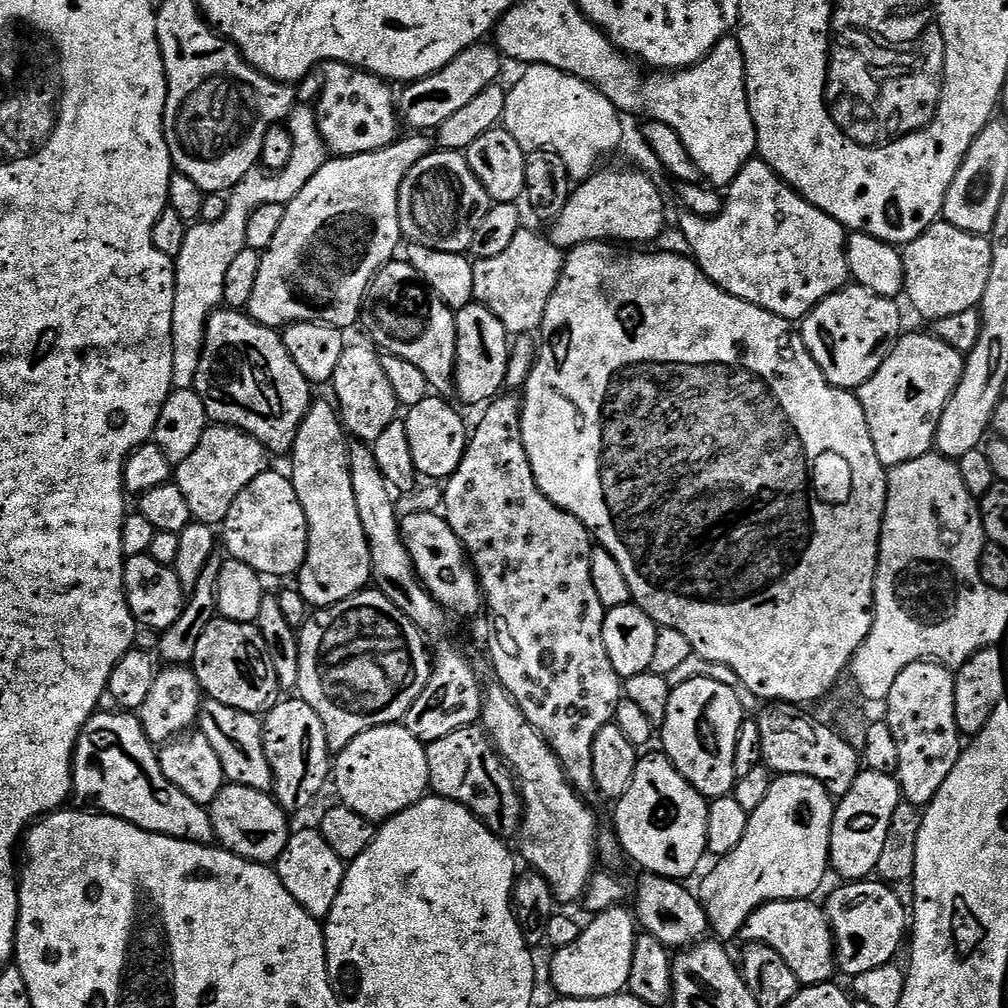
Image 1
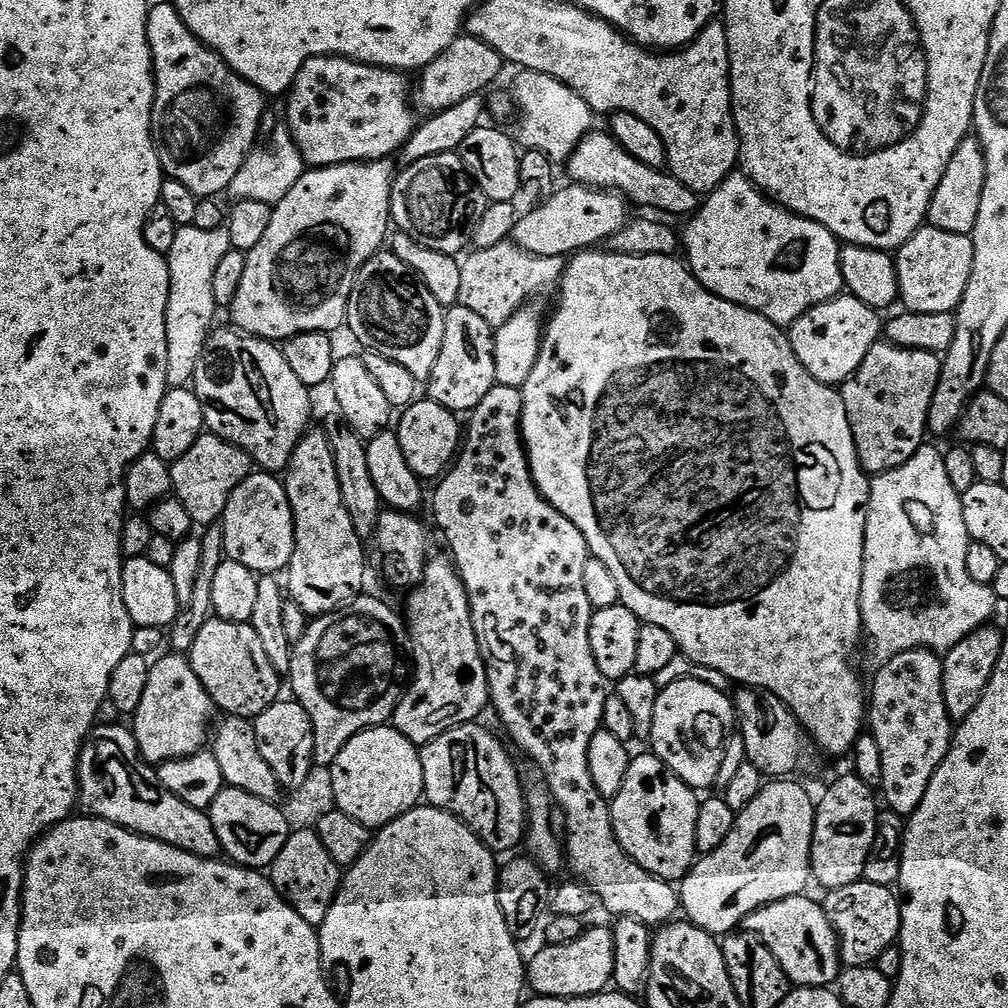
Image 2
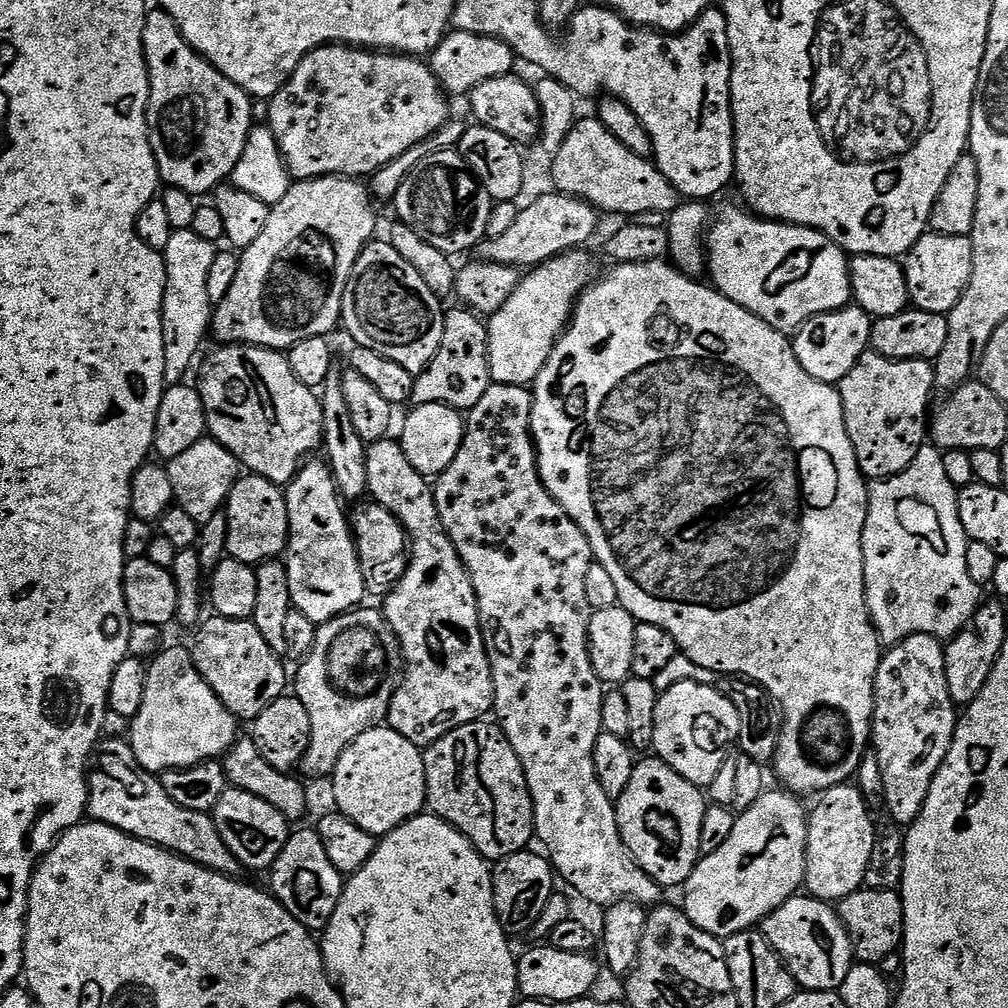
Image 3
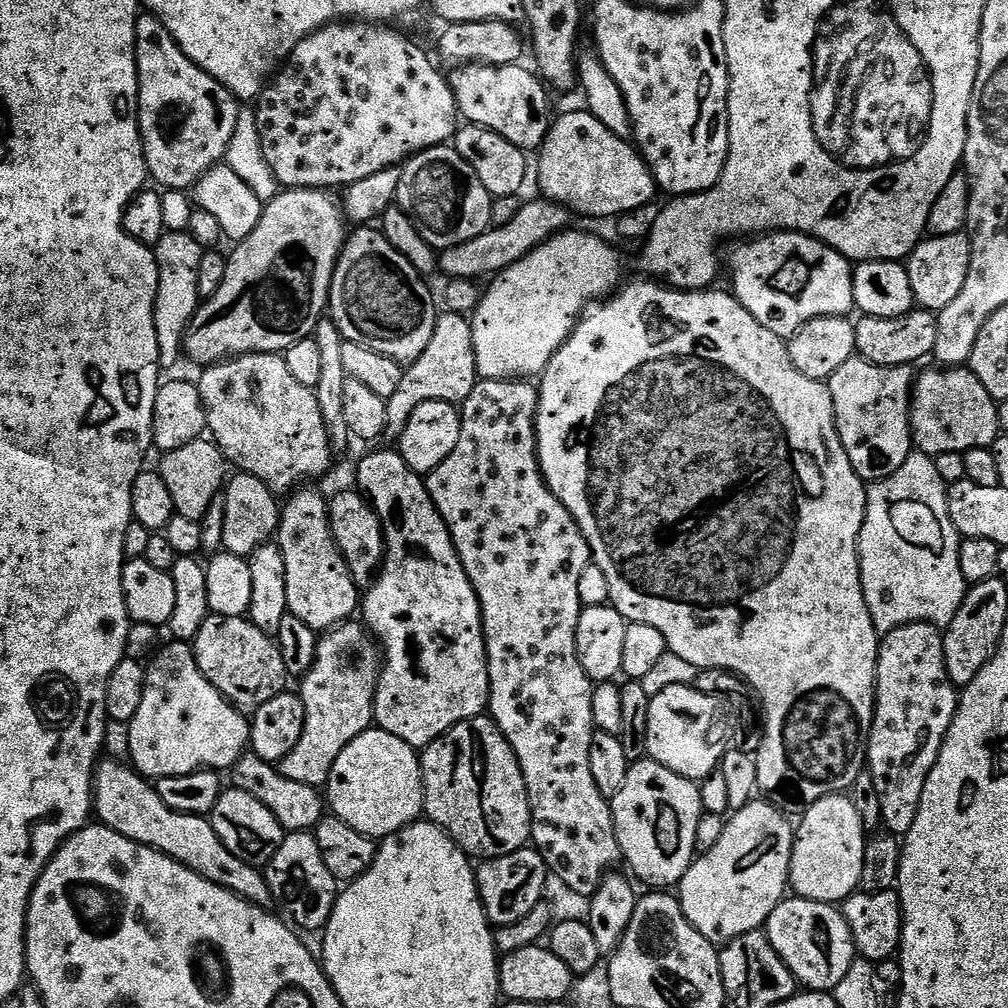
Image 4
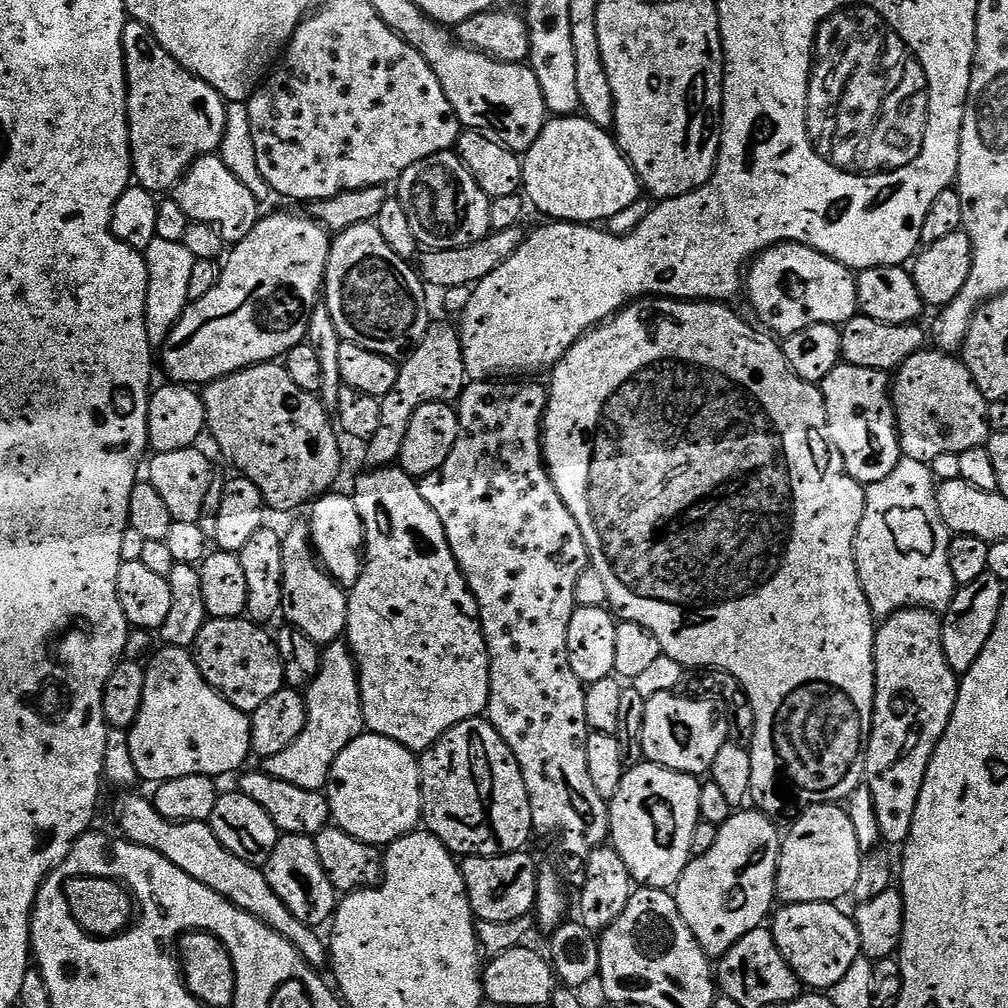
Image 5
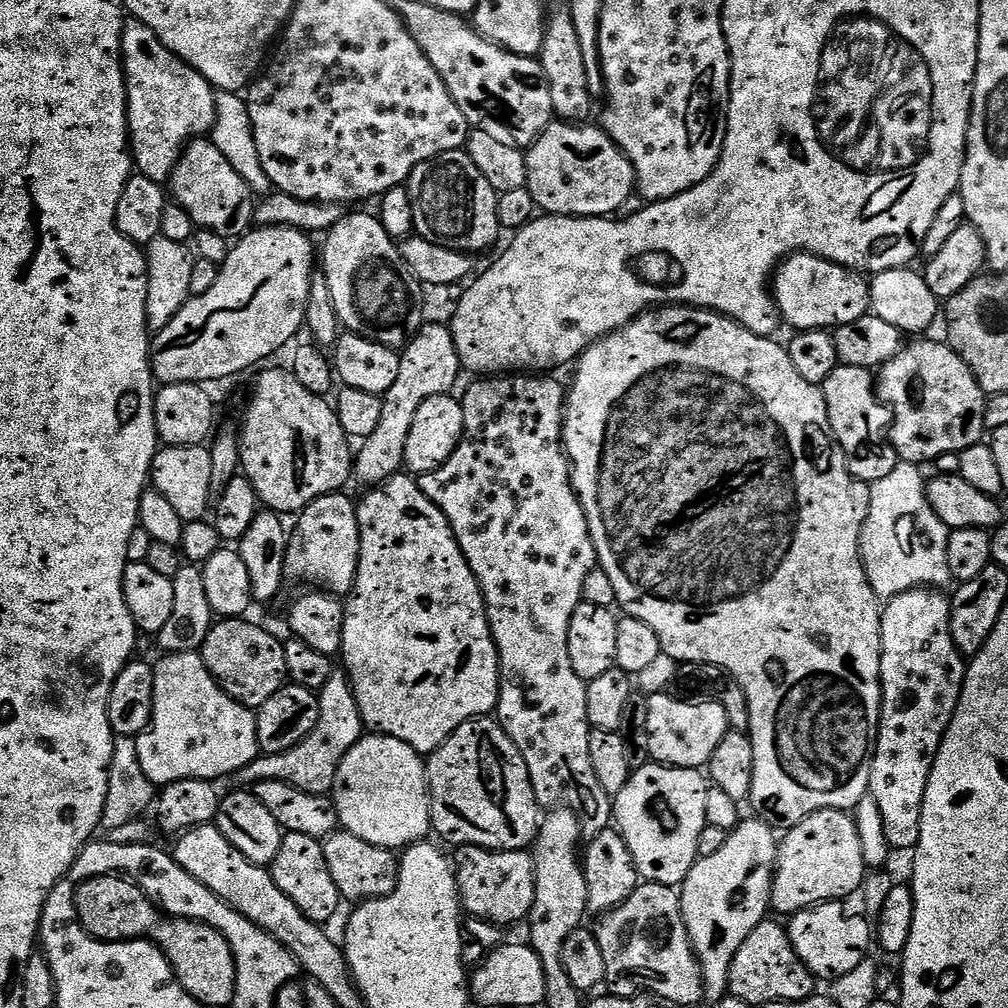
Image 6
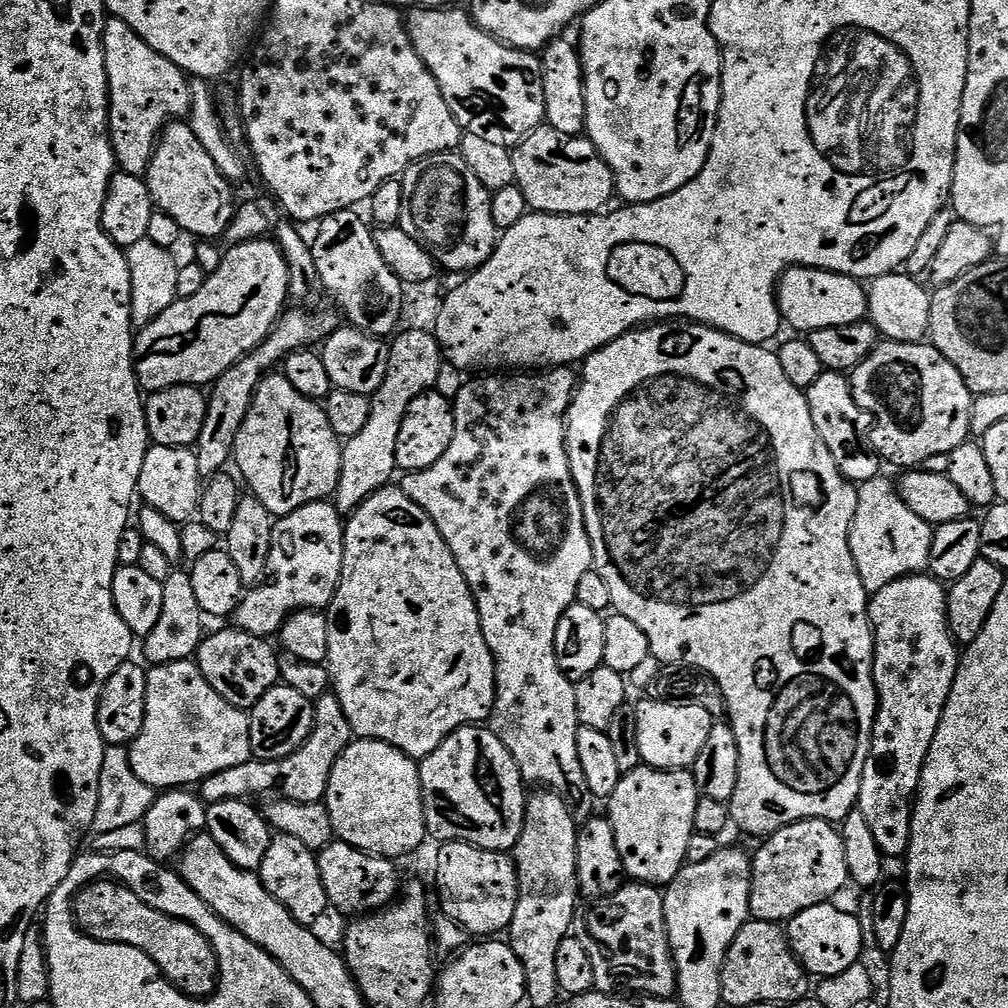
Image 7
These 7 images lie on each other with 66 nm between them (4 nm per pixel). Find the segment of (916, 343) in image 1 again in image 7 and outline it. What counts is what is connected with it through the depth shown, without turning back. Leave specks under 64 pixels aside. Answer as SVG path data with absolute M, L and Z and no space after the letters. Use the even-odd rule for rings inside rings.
M825 370L806 390L808 405L812 410L814 426L830 450L832 461L840 467L840 473L853 482L873 480L881 475L882 457L873 449L870 439L870 417L861 408L852 393L849 377L842 372Z

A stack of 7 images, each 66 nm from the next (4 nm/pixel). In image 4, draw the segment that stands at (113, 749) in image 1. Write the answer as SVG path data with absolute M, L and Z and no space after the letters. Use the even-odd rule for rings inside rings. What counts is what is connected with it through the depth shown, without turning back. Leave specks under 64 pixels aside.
M104 758L96 766L94 812L99 823L134 842L157 848L190 870L202 874L202 878L229 888L252 904L268 906L273 903L267 875L257 865L242 862L242 858L230 854L222 838L218 838L211 819L170 810L170 806L162 802L155 787L145 777L127 763L124 765L119 762L116 758Z

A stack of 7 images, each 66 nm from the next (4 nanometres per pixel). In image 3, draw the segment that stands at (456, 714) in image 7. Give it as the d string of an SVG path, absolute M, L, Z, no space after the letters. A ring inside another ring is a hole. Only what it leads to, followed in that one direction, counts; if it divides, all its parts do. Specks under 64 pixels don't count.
M392 438L367 445L367 495L400 520L408 538L410 551L406 567L391 592L382 600L382 611L394 634L400 640L400 655L404 658L402 675L396 693L388 706L387 727L402 738L427 746L463 724L487 717L494 708L494 678L488 651L484 645L484 631L480 628L480 611L470 574L464 568L460 555L450 542L436 509L433 485L414 466L410 466L402 446Z

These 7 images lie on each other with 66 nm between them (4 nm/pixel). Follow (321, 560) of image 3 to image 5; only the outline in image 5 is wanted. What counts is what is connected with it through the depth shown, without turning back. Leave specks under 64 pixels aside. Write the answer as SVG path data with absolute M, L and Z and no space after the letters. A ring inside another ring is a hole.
M307 523L296 524L282 536L284 549L284 585L282 586L282 616L291 627L302 630L306 638L327 646L337 643L348 630L348 592L320 563L311 543Z

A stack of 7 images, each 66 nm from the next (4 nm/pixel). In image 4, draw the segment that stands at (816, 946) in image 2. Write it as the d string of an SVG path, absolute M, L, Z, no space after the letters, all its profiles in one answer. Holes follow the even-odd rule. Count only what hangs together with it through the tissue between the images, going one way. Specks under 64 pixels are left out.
M799 898L781 900L770 914L766 935L770 946L774 946L782 962L791 970L793 978L813 992L831 993L835 990L838 982L846 978L846 970L850 970L852 961L858 956L852 931L844 921L843 911L822 902Z

